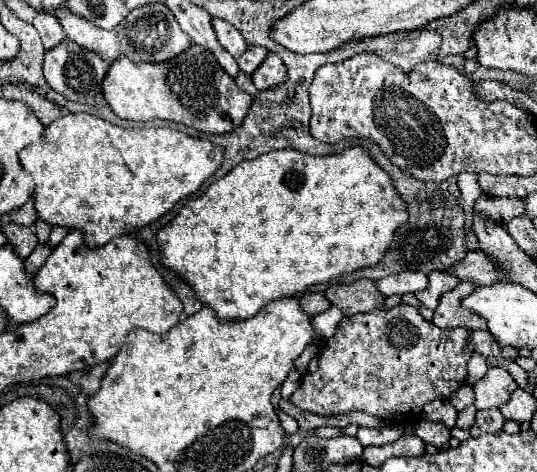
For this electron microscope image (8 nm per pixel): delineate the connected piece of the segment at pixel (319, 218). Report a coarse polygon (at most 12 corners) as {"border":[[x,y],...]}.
{"border":[[365,147],[241,161],[159,233],[223,321],[375,267]]}

